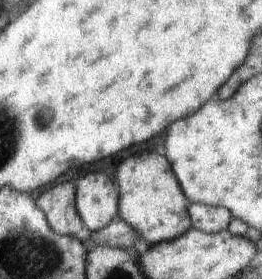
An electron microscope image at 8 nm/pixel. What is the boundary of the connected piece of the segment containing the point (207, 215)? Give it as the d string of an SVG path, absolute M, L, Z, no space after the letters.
M188 203L191 228L216 234L228 229L232 215L228 209L221 206L209 206L203 203Z

